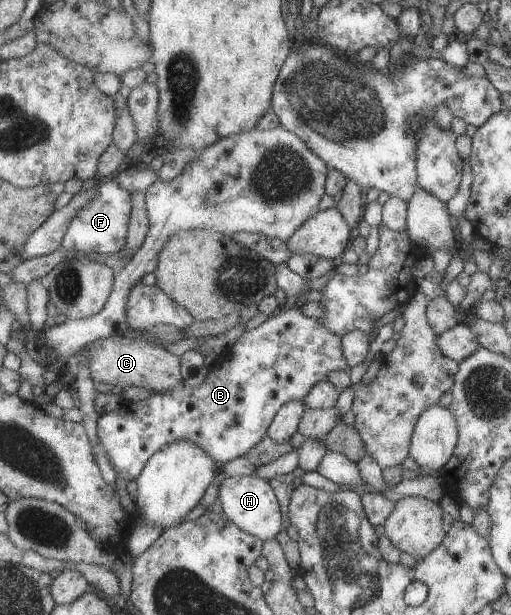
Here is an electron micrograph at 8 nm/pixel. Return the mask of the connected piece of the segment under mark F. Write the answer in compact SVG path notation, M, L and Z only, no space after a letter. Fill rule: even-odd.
M96 180L94 184L97 195L76 213L62 237L60 247L66 252L80 250L83 253L109 255L124 249L131 213L130 194L113 180Z

